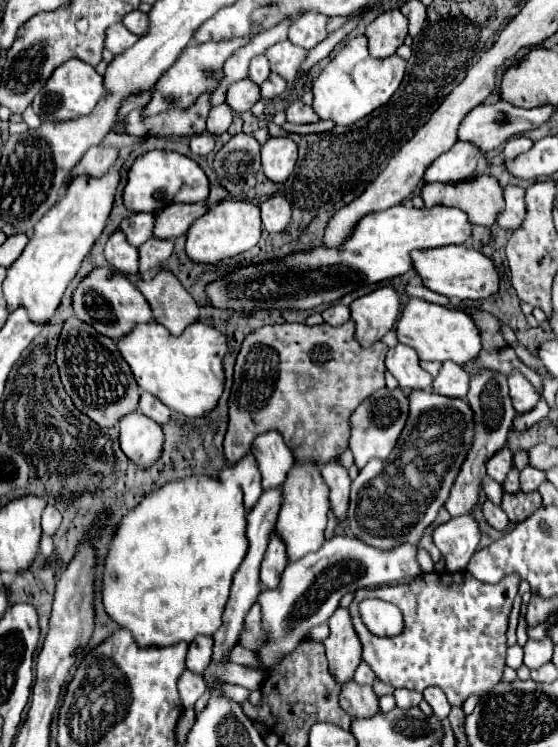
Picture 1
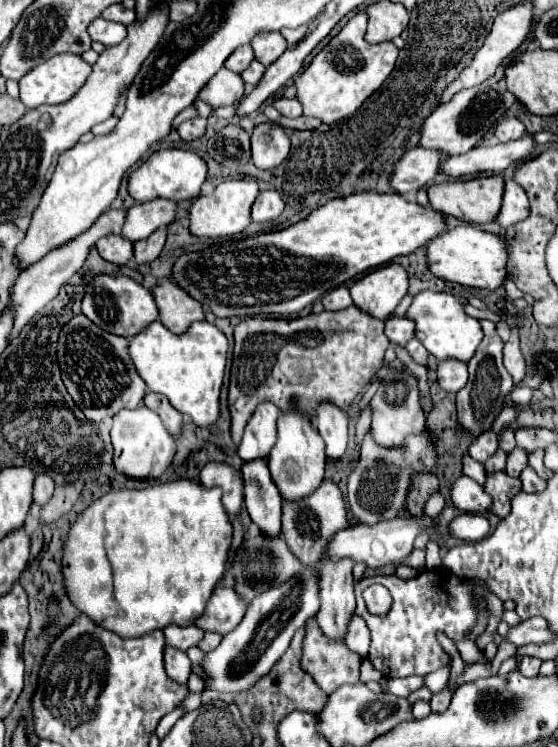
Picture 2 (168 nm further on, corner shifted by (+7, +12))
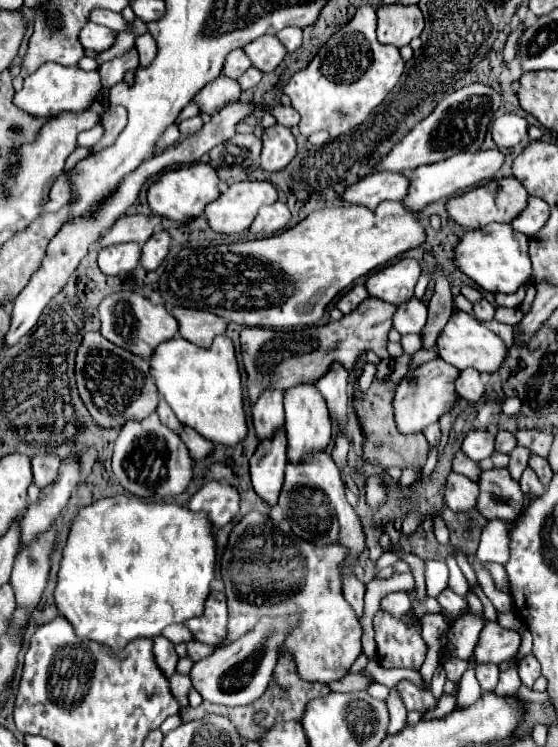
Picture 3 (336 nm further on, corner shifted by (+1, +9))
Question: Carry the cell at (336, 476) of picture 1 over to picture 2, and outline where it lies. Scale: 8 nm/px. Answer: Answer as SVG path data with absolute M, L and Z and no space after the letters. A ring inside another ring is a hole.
M325 400L323 404L317 406L317 430L325 440L327 446L327 456L329 458L341 458L347 450L349 442L349 430L347 430L347 412L341 408L335 408L333 402Z

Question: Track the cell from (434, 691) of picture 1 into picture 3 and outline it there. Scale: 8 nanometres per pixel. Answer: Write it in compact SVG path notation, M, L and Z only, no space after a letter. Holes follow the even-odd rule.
M479 615L457 619L455 625L447 633L447 639L449 639L447 647L449 651L453 651L453 657L469 659L469 655L473 653L477 645L481 629L483 629L483 621Z

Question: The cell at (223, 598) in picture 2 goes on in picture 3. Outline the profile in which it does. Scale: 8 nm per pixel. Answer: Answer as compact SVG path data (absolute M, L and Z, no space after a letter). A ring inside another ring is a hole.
M213 591L205 603L205 613L197 619L189 619L185 625L197 641L221 647L227 635L227 595Z

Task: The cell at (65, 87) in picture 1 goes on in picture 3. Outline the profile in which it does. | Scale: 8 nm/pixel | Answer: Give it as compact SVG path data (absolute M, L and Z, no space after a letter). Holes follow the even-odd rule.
M43 63L33 75L25 77L23 89L15 93L13 101L23 111L35 117L53 117L61 111L85 111L95 95L101 91L101 81L97 71L83 71L79 67L61 67L57 63Z

